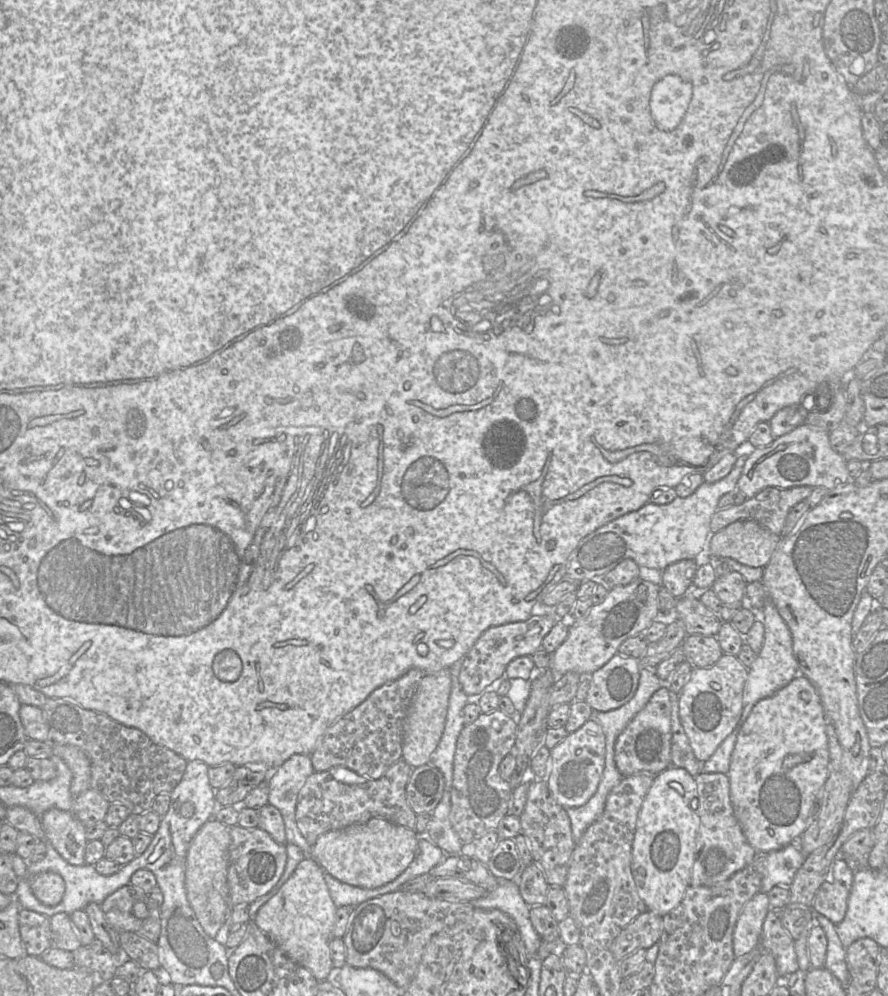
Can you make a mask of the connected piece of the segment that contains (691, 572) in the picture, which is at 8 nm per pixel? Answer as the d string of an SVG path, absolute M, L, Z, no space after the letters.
M705 547L705 550L697 558L683 559L669 565L662 571L662 585L674 597L682 597L693 583L693 578L699 566L704 562L709 562L709 555L709 547Z

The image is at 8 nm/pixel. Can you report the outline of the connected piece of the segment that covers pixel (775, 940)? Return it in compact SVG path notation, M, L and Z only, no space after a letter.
M769 910L763 924L760 947L774 957L777 977L785 977L797 972L799 964L794 948L795 940L783 927L780 911Z

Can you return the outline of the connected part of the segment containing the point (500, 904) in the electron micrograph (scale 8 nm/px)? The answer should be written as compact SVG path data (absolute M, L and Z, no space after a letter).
M497 878L496 887L481 898L469 901L480 909L498 909L510 916L516 923L525 949L530 956L535 956L542 944L530 921L530 906L522 898L518 879Z

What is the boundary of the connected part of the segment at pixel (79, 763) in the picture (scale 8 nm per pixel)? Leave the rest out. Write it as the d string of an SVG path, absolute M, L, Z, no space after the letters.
M52 743L53 754L62 759L72 773L70 792L74 798L90 788L91 763L77 746Z

